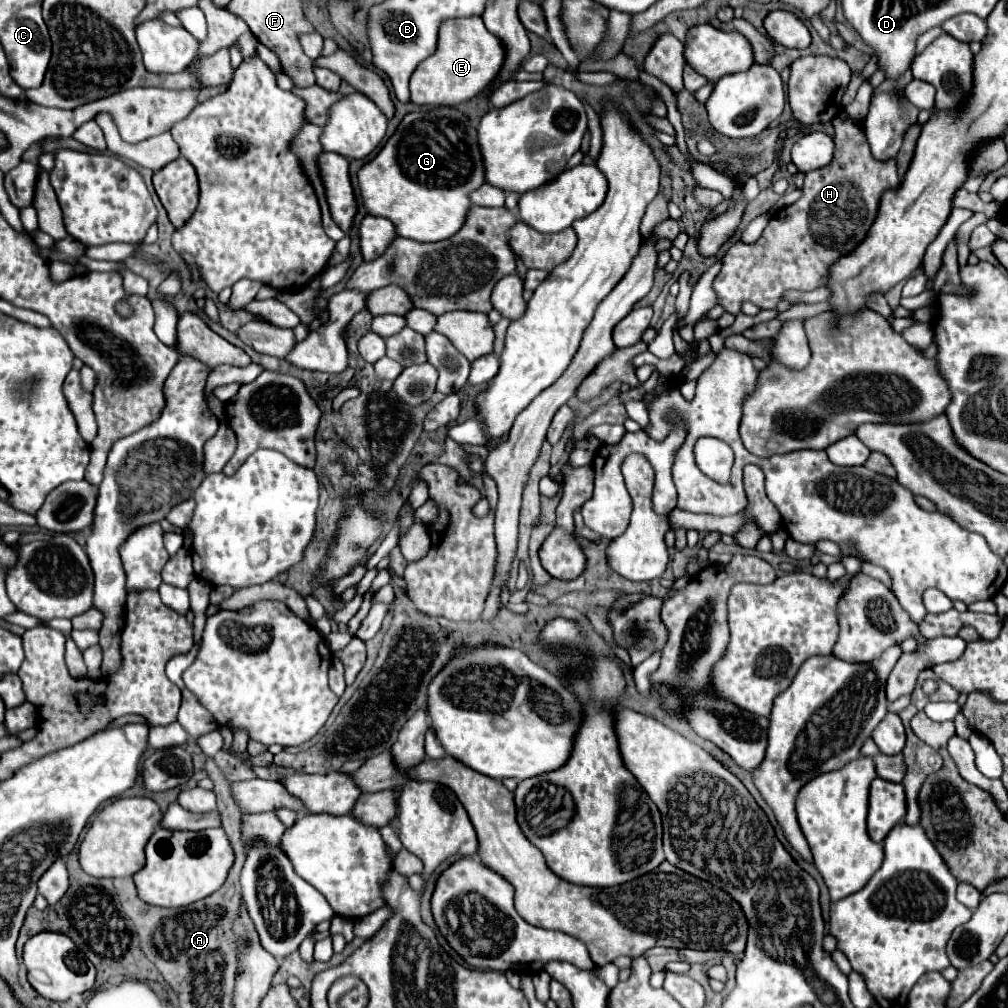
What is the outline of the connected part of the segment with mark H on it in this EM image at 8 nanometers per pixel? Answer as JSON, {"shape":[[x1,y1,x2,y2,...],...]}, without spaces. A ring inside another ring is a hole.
{"shape":[[833,119,833,127,835,159,827,167,805,175,803,195,793,205,771,215,759,241,753,245,737,241,727,249,723,267,713,279,717,303,721,303,725,311,737,315,743,301,751,301,759,309,775,309,787,289,817,289,829,265,867,235,883,191,899,185,895,159,877,161,871,155,865,129,855,123,855,119]]}

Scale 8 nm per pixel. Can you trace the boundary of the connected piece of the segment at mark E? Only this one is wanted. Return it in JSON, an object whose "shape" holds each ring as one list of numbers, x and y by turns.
{"shape":[[481,17,445,19,439,27,437,51,425,59,411,77,411,101,415,105,457,105,473,99,499,75,505,63,503,41,491,35]]}

